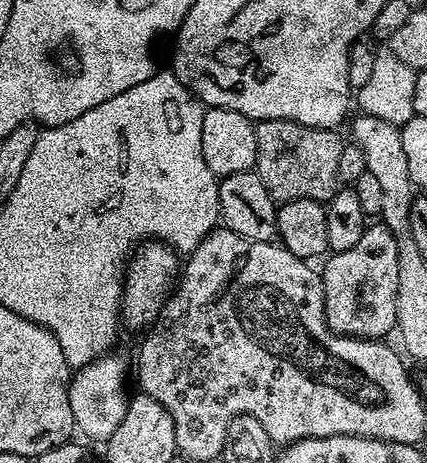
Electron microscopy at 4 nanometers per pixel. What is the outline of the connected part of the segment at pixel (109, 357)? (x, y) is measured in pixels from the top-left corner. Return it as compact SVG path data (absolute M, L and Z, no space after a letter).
M115 352L95 358L88 366L80 366L74 371L69 388L69 408L73 408L76 431L80 435L83 433L84 439L92 438L99 444L106 443L121 420L125 419L128 401L127 362L123 358L118 358Z

